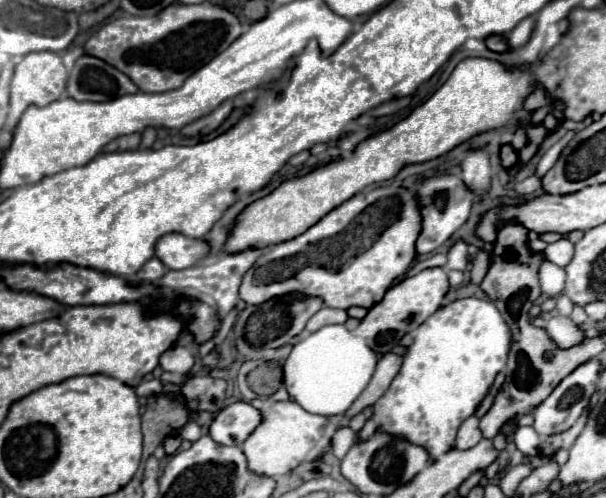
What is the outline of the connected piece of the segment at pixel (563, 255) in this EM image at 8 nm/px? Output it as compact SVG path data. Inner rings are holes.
M567 237L559 239L557 243L551 243L545 249L545 257L549 261L553 261L555 265L561 265L561 267L565 267L573 259L573 253L575 253L575 245Z

